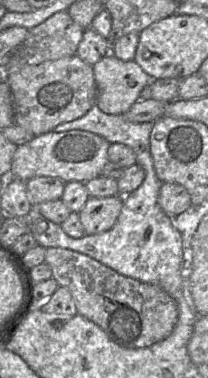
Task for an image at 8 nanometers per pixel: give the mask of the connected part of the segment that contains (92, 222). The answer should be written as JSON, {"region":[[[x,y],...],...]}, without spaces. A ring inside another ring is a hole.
{"region":[[[89,197],[79,211],[79,218],[86,235],[93,235],[111,229],[122,210],[123,197]]]}

